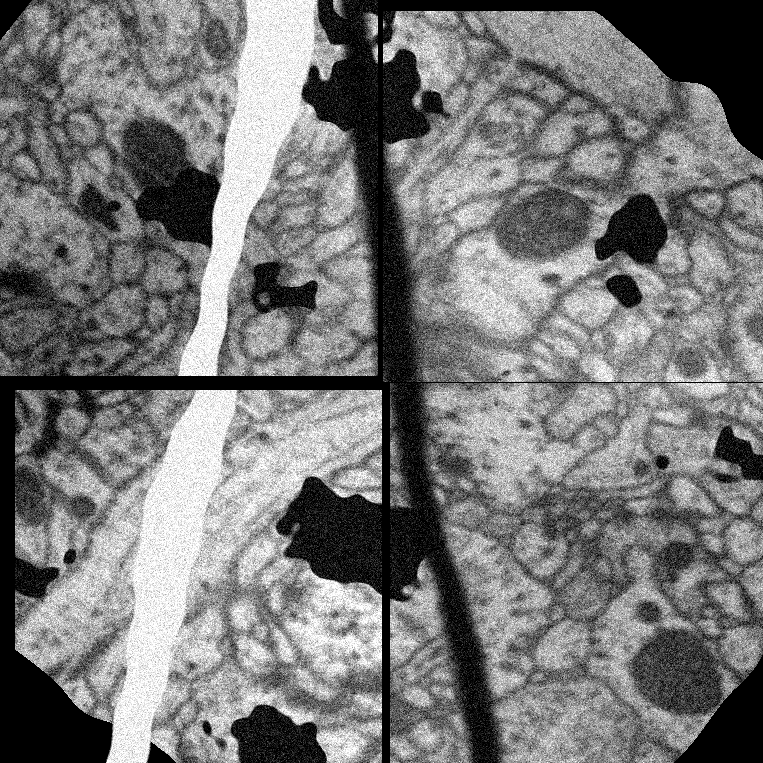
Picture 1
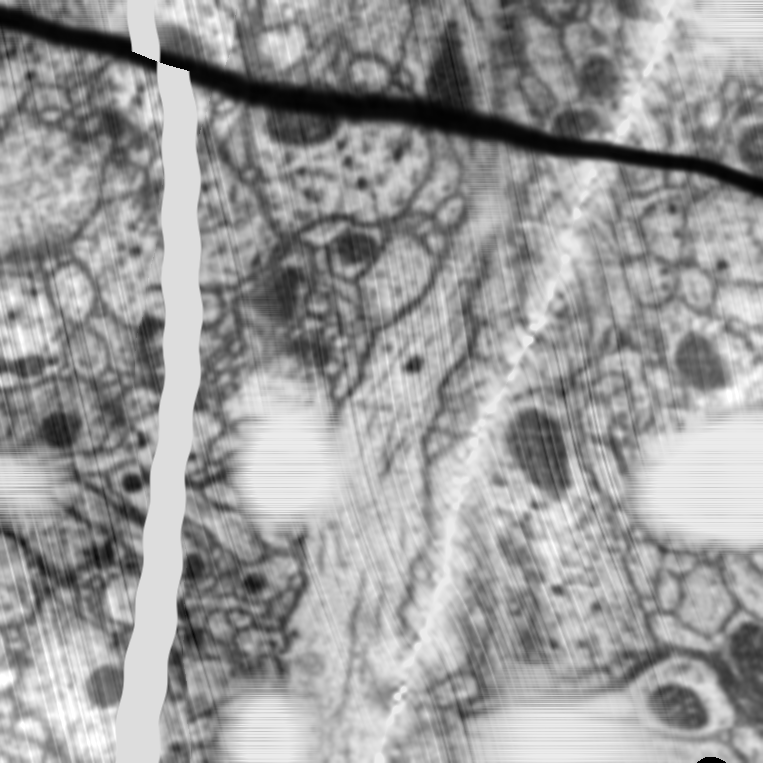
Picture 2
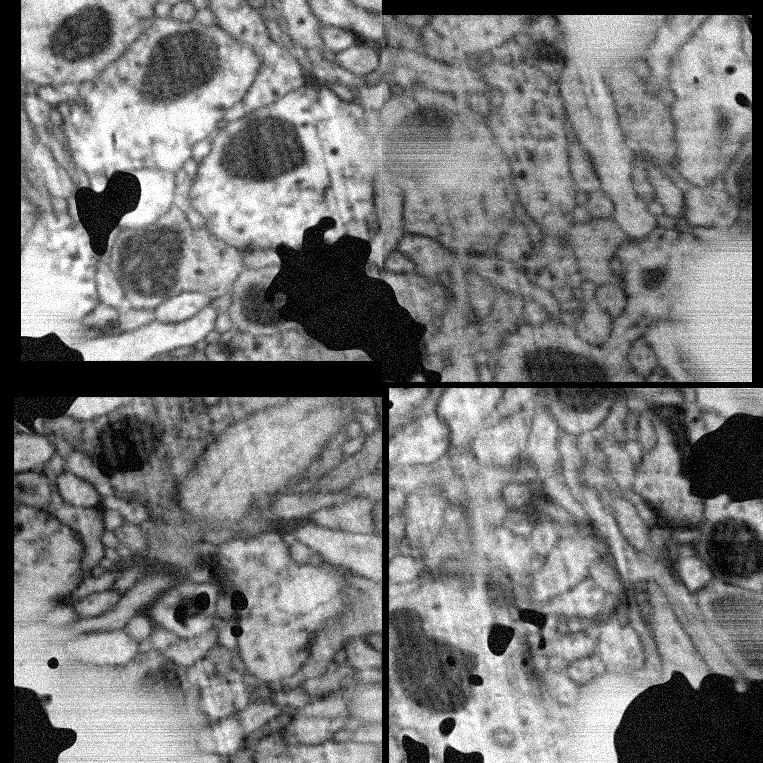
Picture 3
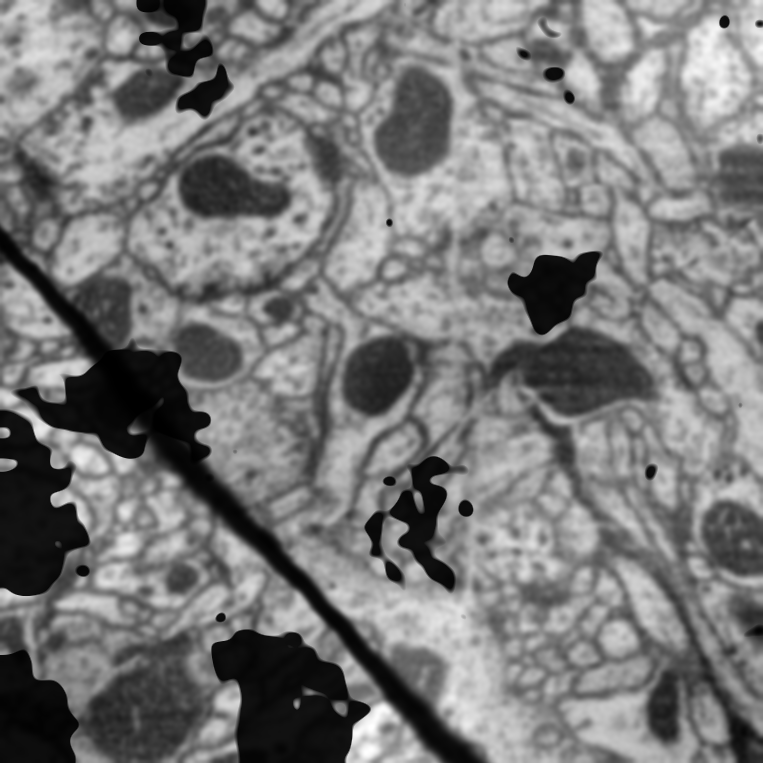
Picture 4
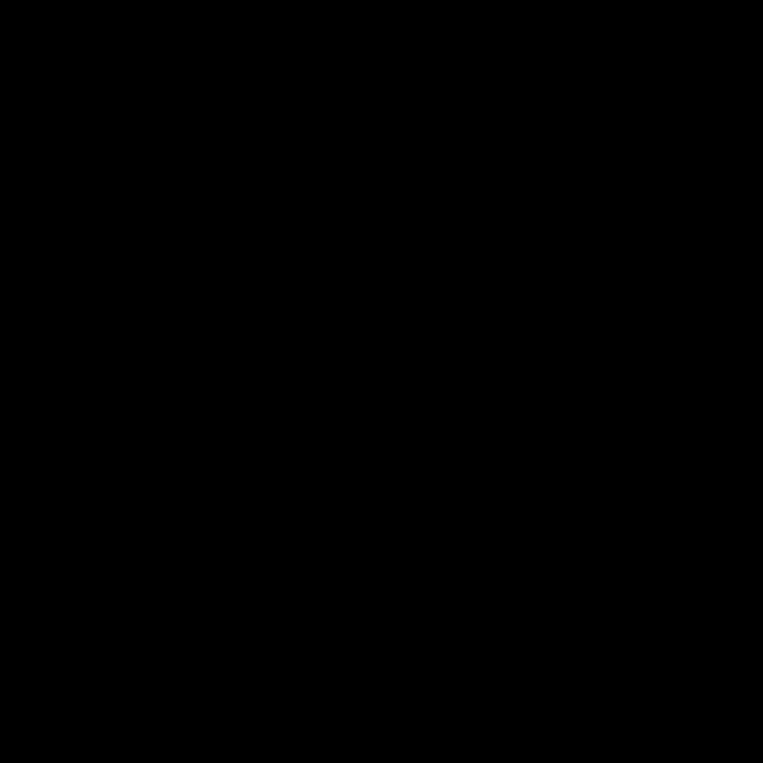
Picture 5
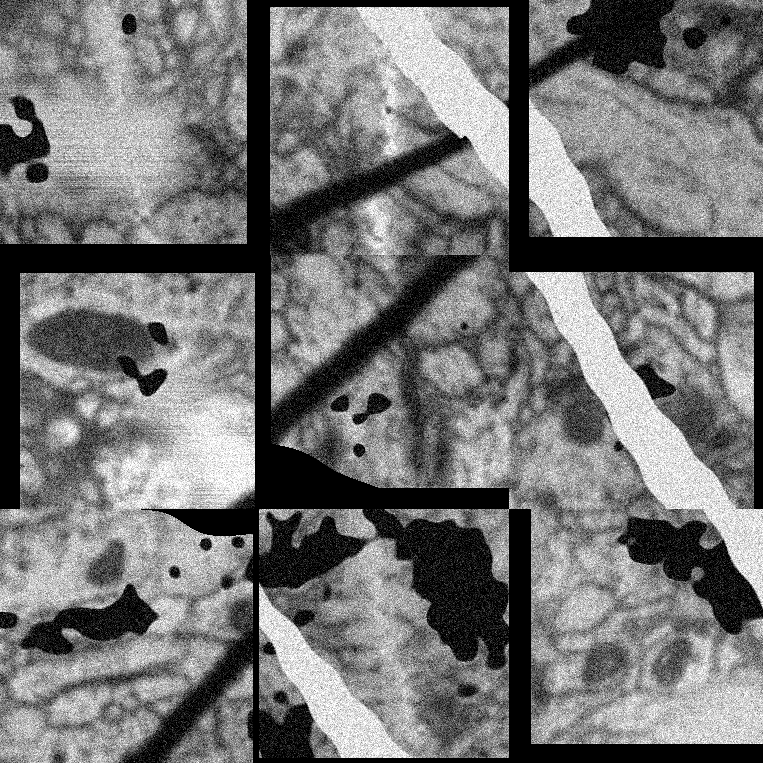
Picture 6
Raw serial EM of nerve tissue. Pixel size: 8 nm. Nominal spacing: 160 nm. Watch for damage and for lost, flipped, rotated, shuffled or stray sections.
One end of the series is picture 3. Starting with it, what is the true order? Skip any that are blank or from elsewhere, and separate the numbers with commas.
3, 4, 6, 2, 1

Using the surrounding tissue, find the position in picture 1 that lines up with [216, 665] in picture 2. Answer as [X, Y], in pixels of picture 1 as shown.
[731, 269]

